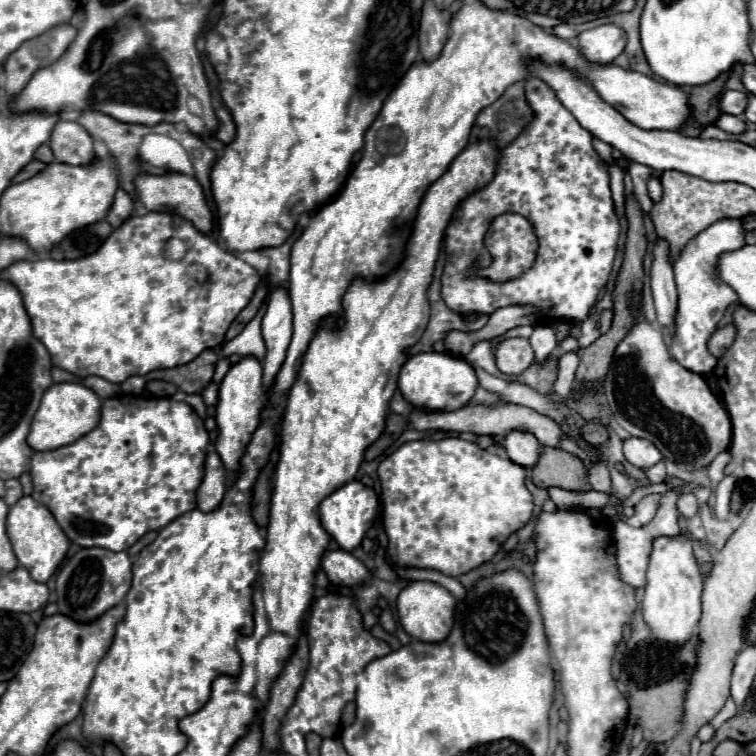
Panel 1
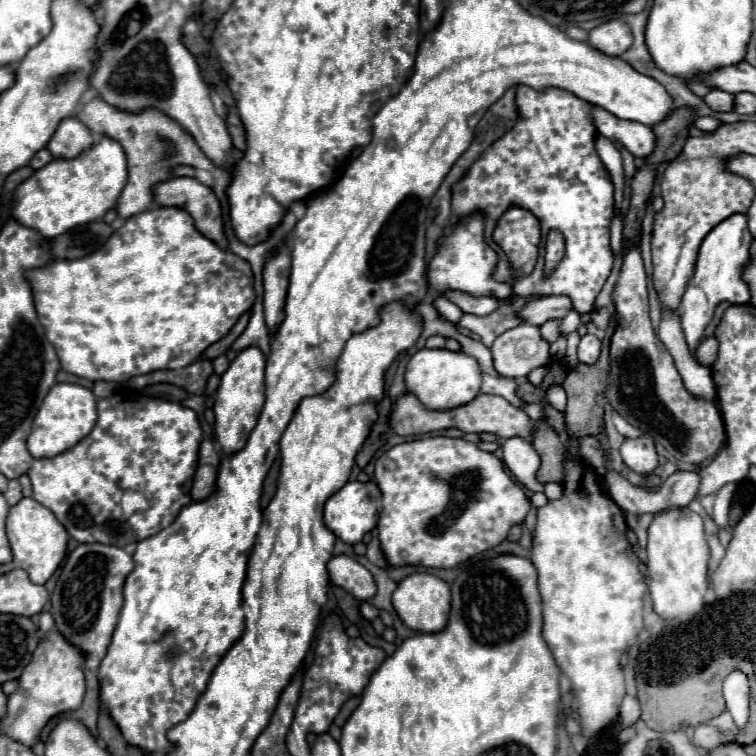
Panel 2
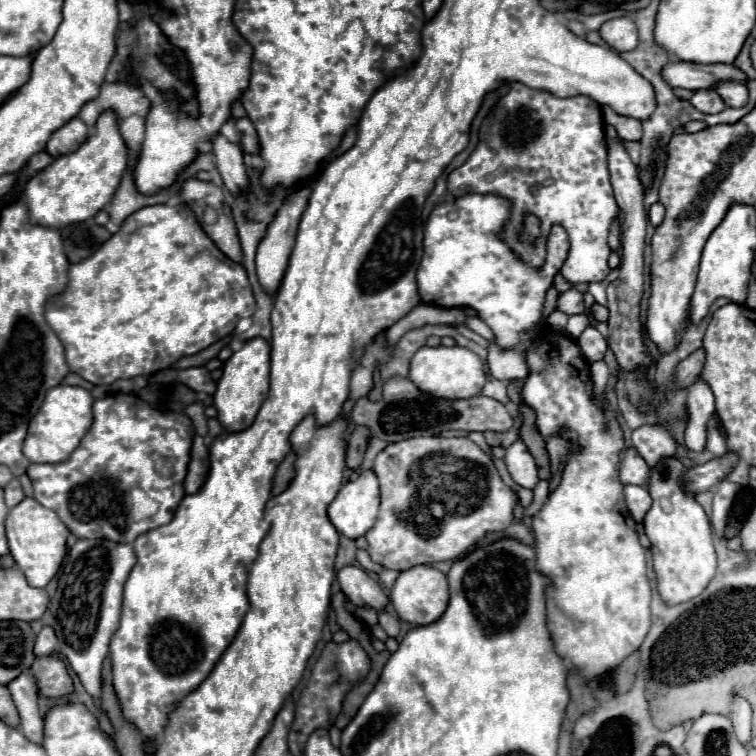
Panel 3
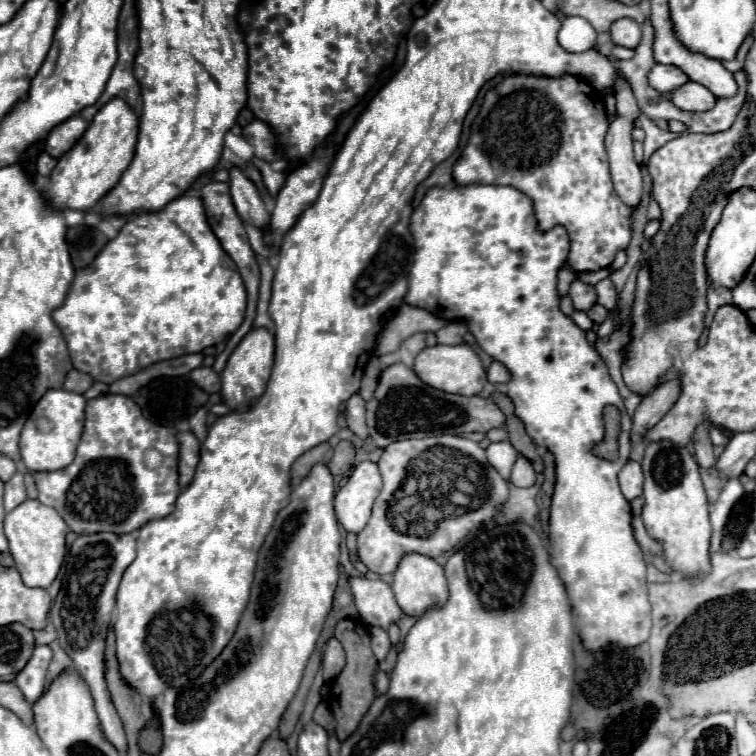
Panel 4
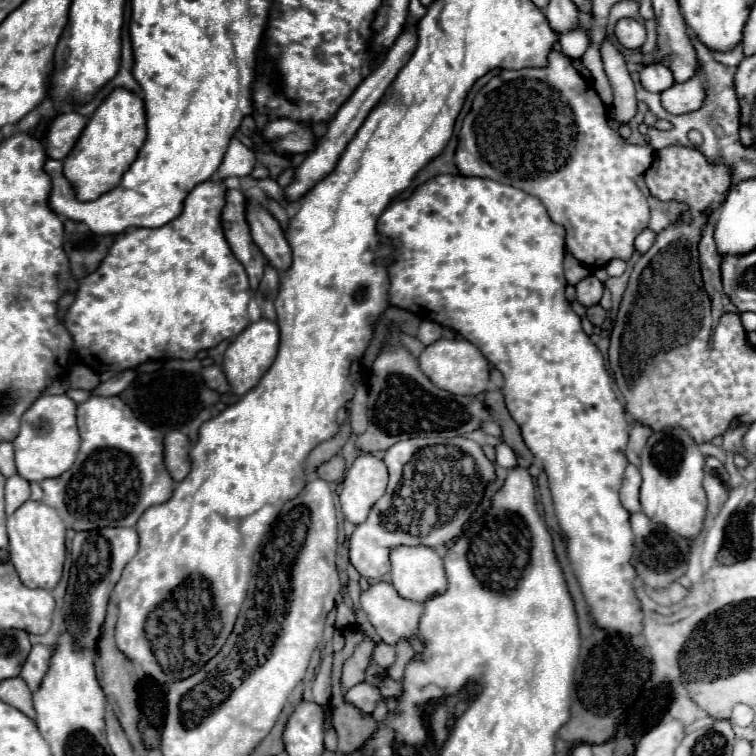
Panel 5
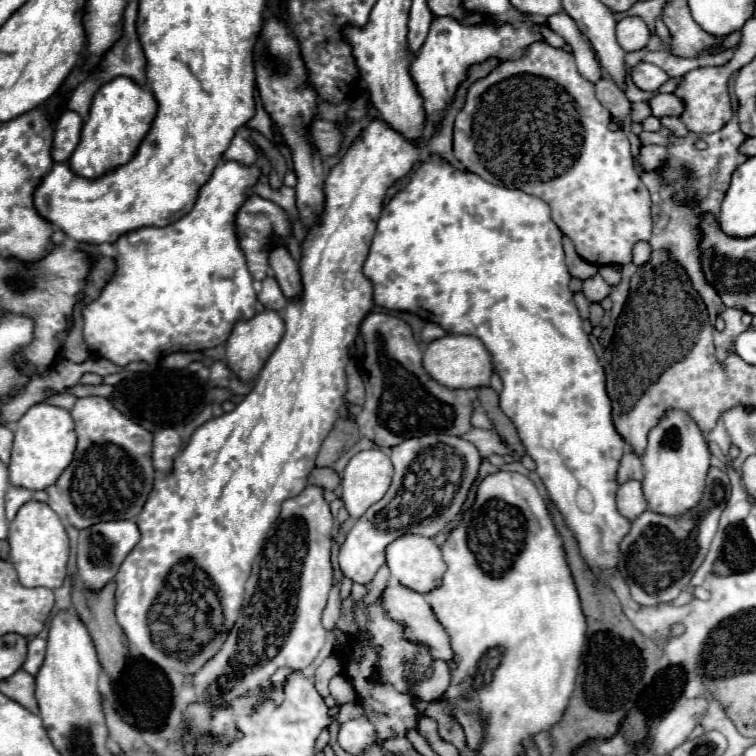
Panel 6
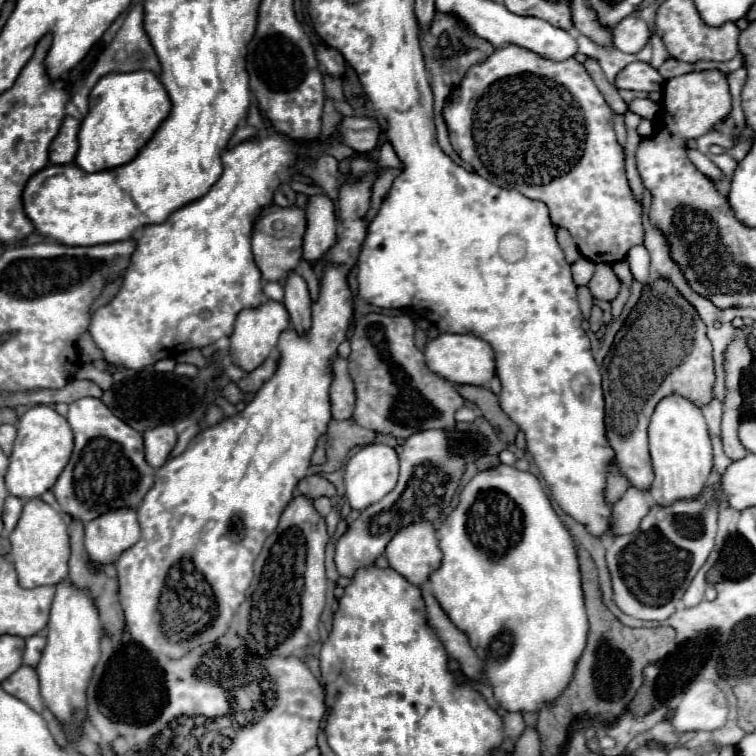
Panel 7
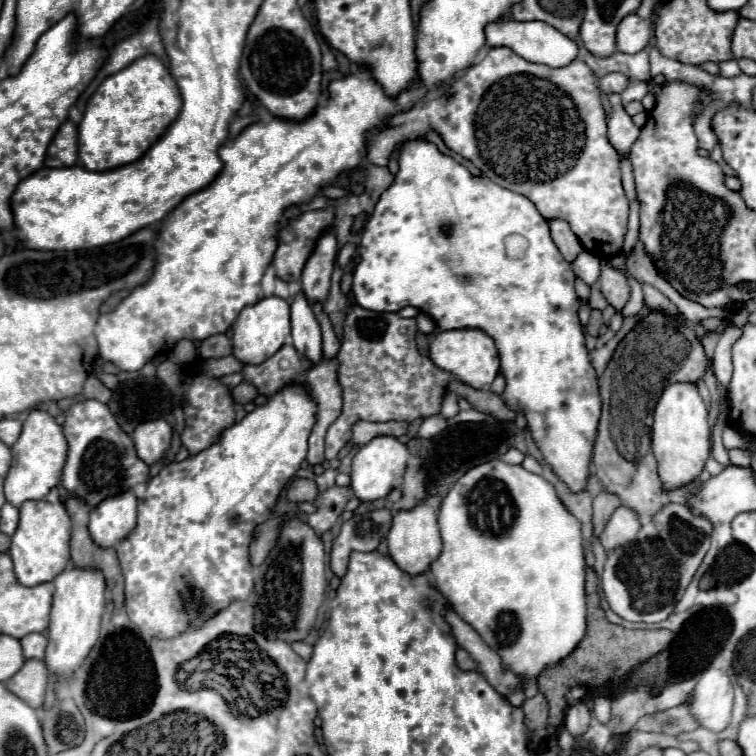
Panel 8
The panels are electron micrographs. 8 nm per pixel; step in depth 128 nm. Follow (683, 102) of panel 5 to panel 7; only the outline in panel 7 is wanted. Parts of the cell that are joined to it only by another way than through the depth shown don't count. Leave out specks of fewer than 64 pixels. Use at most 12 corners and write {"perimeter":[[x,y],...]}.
{"perimeter":[[632,100],[630,112],[652,120],[660,110],[658,102],[652,100]]}

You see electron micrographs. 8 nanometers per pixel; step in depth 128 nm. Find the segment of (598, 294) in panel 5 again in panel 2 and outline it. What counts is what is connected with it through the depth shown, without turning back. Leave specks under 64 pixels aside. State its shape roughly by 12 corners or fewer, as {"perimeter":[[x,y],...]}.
{"perimeter":[[544,296],[520,312],[528,324],[564,318],[572,310],[566,296]]}

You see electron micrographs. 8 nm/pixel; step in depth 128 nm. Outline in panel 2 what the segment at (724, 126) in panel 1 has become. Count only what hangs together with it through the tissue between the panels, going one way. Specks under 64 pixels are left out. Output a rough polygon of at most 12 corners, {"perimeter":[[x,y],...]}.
{"perimeter":[[710,116],[694,120],[694,128],[714,132],[720,122]]}

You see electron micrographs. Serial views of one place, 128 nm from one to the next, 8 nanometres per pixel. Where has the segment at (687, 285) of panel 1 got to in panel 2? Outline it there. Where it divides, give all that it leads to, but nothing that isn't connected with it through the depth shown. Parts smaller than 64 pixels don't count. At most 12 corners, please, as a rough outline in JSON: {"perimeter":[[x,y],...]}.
{"perimeter":[[744,214],[704,238],[680,304],[694,354],[720,302],[748,304]]}

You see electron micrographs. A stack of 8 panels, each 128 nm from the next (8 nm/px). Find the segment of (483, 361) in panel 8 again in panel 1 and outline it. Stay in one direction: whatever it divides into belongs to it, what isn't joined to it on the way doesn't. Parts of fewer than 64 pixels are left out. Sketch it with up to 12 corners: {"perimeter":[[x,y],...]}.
{"perimeter":[[422,352],[398,388],[416,408],[452,412],[478,388],[464,358]]}

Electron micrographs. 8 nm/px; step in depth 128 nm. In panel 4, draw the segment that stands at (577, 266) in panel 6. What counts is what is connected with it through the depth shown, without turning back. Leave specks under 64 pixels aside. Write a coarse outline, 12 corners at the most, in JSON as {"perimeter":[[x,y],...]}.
{"perimeter":[[562,268],[558,274],[558,294],[568,294],[576,272]]}

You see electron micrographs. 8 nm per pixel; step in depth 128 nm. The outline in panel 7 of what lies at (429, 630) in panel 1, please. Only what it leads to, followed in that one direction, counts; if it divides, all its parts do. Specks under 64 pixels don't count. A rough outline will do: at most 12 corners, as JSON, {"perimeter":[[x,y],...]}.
{"perimeter":[[434,526],[398,530],[384,556],[420,586],[440,566]]}

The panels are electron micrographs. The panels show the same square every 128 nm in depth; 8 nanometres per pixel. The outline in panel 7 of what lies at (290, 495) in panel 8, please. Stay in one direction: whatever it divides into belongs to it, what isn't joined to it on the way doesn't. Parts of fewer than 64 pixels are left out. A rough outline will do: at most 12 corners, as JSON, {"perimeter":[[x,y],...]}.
{"perimeter":[[318,474],[302,478],[298,490],[316,500],[336,494],[328,480]]}

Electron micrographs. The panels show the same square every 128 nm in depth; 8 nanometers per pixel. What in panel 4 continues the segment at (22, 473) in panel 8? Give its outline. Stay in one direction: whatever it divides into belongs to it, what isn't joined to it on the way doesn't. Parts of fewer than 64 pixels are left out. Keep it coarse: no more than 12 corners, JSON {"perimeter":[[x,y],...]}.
{"perimeter":[[48,390],[20,434],[28,472],[66,468],[86,400]]}

